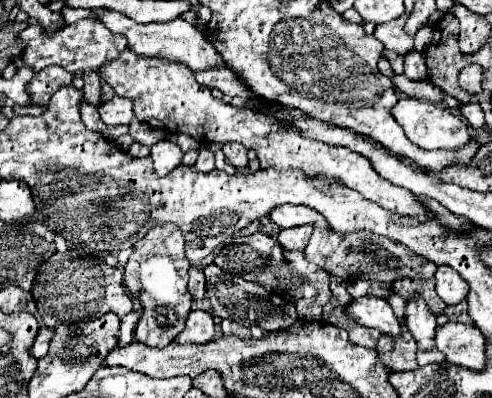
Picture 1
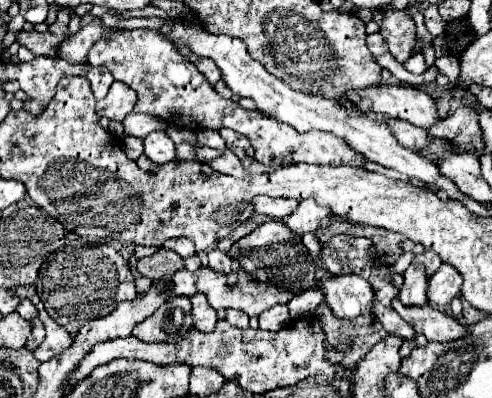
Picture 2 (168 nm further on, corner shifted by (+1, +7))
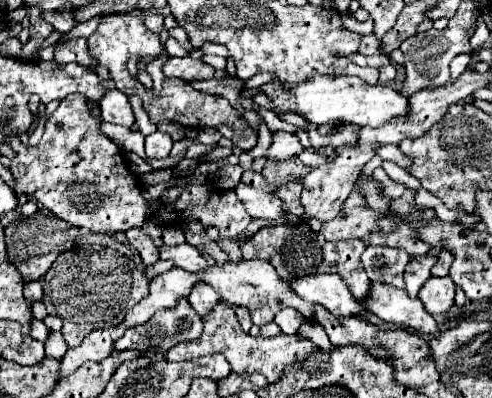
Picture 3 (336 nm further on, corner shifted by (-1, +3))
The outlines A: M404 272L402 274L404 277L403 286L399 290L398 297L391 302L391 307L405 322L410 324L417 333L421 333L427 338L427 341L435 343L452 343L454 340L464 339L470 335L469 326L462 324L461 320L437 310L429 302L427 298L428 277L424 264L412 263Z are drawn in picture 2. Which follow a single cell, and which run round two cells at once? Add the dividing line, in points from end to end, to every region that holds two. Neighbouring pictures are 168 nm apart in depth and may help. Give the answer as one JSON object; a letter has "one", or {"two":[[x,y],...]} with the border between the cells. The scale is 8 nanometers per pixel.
{"A":{"two":[[398,296],[398,299],[404,305],[430,304]]}}

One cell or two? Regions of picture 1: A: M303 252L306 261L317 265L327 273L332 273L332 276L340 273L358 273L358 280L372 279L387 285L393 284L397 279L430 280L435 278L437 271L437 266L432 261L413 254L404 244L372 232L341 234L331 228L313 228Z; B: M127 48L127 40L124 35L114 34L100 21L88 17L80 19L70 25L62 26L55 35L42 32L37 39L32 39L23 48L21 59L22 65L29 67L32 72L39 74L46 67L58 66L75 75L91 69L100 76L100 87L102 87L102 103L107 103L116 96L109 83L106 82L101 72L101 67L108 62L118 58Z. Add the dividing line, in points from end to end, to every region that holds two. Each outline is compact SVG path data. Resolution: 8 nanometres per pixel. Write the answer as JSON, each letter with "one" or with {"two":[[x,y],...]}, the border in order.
{"A":"one","B":"one"}

